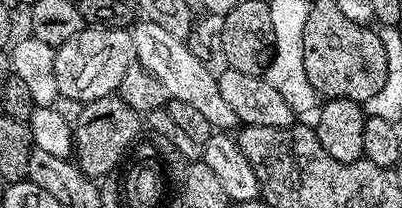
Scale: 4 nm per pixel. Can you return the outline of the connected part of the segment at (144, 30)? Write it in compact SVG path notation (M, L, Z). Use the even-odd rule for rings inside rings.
M139 19L129 29L129 33L134 43L137 63L147 72L151 72L162 83L162 89L173 99L188 102L188 106L196 106L196 110L200 110L200 114L208 118L211 129L230 130L230 127L233 129L239 123L236 114L232 114L228 102L220 98L218 77L213 71L210 73L211 65L205 60L196 58L186 40L166 33L161 26L156 26L156 22L148 22L144 19Z

